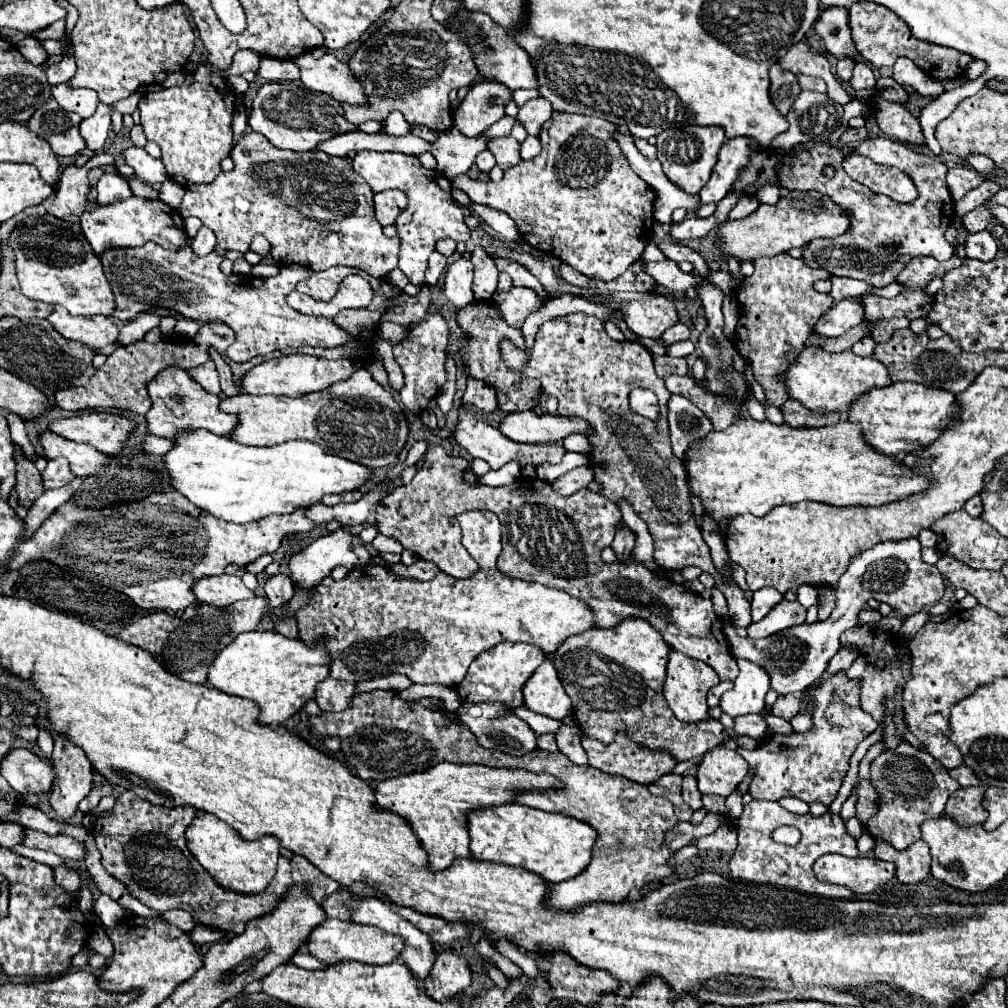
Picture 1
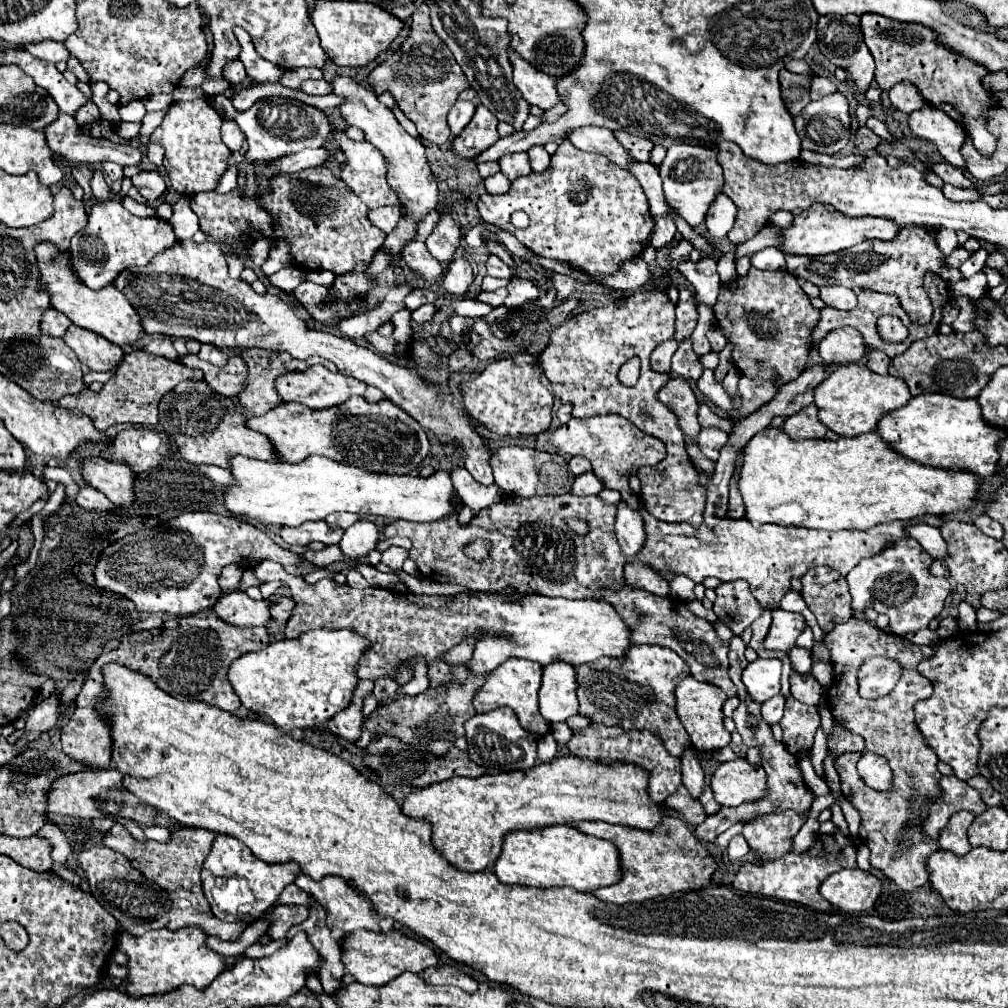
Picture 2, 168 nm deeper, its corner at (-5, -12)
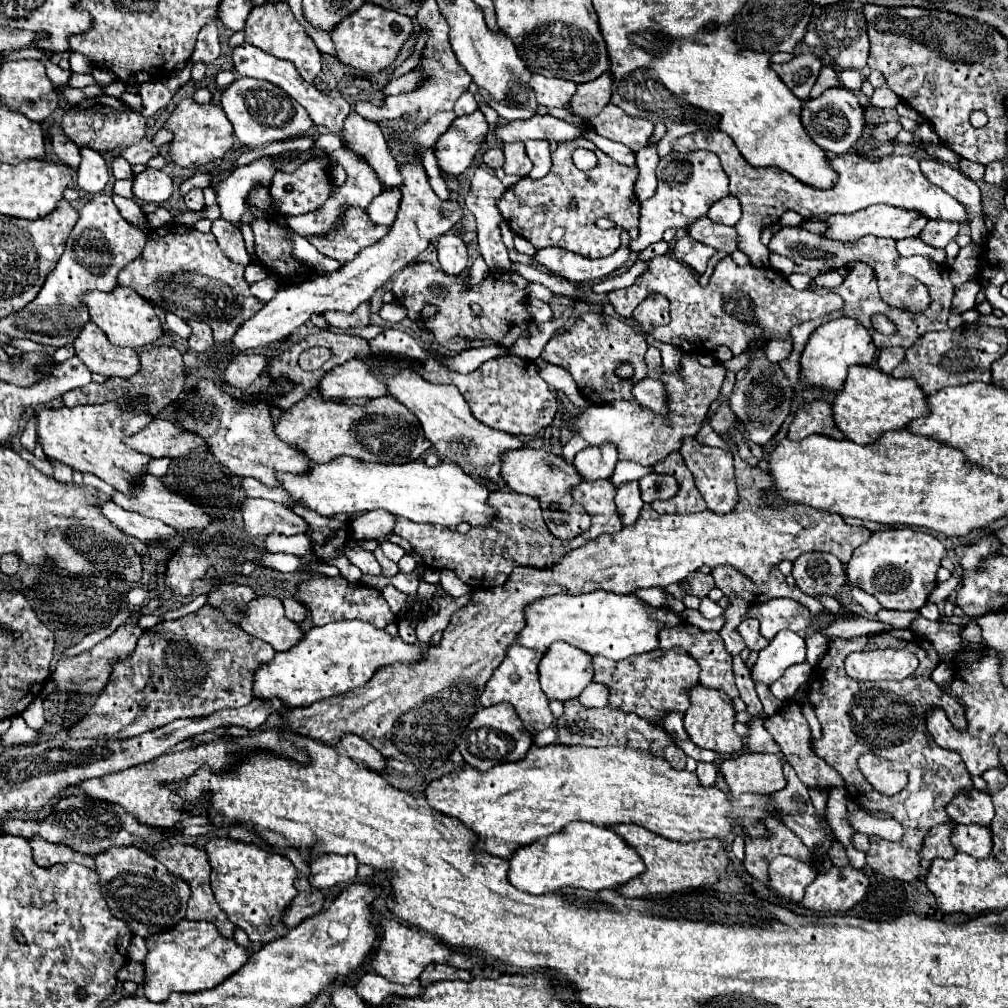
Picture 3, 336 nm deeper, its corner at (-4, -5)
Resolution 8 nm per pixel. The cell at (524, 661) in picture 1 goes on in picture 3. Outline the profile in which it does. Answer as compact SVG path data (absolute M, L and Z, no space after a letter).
M513 644L511 650L507 652L505 660L493 672L491 680L487 682L487 686L481 694L481 704L483 706L493 706L493 704L501 704L501 702L511 704L515 708L517 716L521 718L523 726L531 734L537 734L537 732L549 728L551 722L553 722L553 716L551 716L551 710L549 710L549 700L547 700L547 696L543 694L541 686L539 686L539 674L537 674L539 660L541 660L541 654L537 650Z

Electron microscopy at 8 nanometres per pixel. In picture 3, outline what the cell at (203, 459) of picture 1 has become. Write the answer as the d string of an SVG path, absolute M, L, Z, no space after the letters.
M335 458L329 464L313 464L313 470L305 476L279 474L283 488L297 504L315 510L317 514L361 514L383 508L395 516L403 516L411 522L431 522L445 528L467 522L471 528L489 526L495 518L495 510L487 504L489 488L475 482L453 462L441 462L439 466L427 466L421 460L407 464L377 464L361 462L355 458Z

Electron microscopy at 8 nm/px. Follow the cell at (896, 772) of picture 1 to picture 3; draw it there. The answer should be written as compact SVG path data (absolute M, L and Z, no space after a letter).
M973 788L971 794L959 794L957 798L953 798L953 802L947 806L947 814L959 824L981 824L991 828L995 810L991 804L991 796L981 794Z

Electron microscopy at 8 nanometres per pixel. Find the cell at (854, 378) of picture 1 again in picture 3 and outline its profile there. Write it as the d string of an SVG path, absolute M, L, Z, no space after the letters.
M851 366L847 382L843 390L835 396L833 404L835 422L847 440L869 446L875 444L881 434L889 430L907 428L909 422L923 418L929 414L927 394L923 394L921 386L911 378L893 378L873 366Z

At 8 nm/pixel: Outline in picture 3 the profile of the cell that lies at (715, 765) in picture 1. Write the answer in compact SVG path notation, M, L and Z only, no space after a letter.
M735 754L723 762L721 774L731 794L773 794L787 786L783 760L777 754Z

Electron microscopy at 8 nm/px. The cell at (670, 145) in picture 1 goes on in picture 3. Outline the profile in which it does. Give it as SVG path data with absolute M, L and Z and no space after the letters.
M669 152L663 160L657 164L657 180L659 186L655 194L641 202L639 208L639 236L637 240L631 240L629 248L631 252L641 252L653 242L661 240L663 230L677 228L683 230L687 222L693 222L695 218L701 218L707 214L711 204L721 200L729 194L727 190L727 174L719 166L719 158L711 152L691 152L691 154L675 154Z

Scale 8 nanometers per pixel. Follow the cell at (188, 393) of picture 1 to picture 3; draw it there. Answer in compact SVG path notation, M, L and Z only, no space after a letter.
M213 380L199 382L197 394L193 394L191 400L187 400L183 408L177 410L177 420L185 430L199 434L209 444L211 454L237 476L251 476L265 486L279 488L279 472L307 474L307 470L311 470L311 460L301 450L279 440L273 430L273 418L269 416L267 404L239 402L225 394Z

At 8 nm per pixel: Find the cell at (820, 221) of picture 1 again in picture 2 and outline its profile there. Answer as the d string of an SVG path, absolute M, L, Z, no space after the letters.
M816 203L810 209L798 213L790 227L780 229L778 251L786 253L786 255L818 257L818 255L828 255L828 253L848 249L848 247L858 245L858 243L868 241L868 239L890 241L896 237L896 229L898 227L894 225L894 221L884 221L878 217L848 217L848 215L836 211L828 203Z

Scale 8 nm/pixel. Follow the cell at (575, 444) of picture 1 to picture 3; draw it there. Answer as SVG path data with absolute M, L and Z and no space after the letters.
M647 474L639 480L643 502L651 504L653 500L669 500L679 492L679 484L669 474Z

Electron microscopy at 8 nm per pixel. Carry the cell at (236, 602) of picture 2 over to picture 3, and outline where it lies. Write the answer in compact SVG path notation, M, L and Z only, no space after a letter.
M259 596L247 608L247 618L241 628L259 640L265 640L277 652L291 650L305 634L299 624L285 616L281 600L277 598Z

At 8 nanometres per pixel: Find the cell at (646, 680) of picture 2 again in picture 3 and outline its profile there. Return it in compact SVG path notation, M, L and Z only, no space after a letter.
M655 650L655 654L639 654L639 658L627 658L627 660L619 660L619 662L599 656L599 658L593 658L593 668L595 668L593 682L601 682L601 684L609 686L609 690L611 690L609 706L621 708L625 712L635 712L653 724L655 724L655 716L661 712L667 712L667 710L685 712L689 708L689 692L691 692L691 688L695 688L699 684L699 672L701 672L695 658L691 658L691 654L687 654L685 650L667 650L667 652Z

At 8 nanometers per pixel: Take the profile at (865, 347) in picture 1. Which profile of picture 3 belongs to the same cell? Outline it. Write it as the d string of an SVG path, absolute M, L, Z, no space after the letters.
M887 348L887 350L881 350L879 352L879 358L877 358L877 366L891 374L895 370L895 366L899 366L901 362L905 360L905 350L903 348Z

